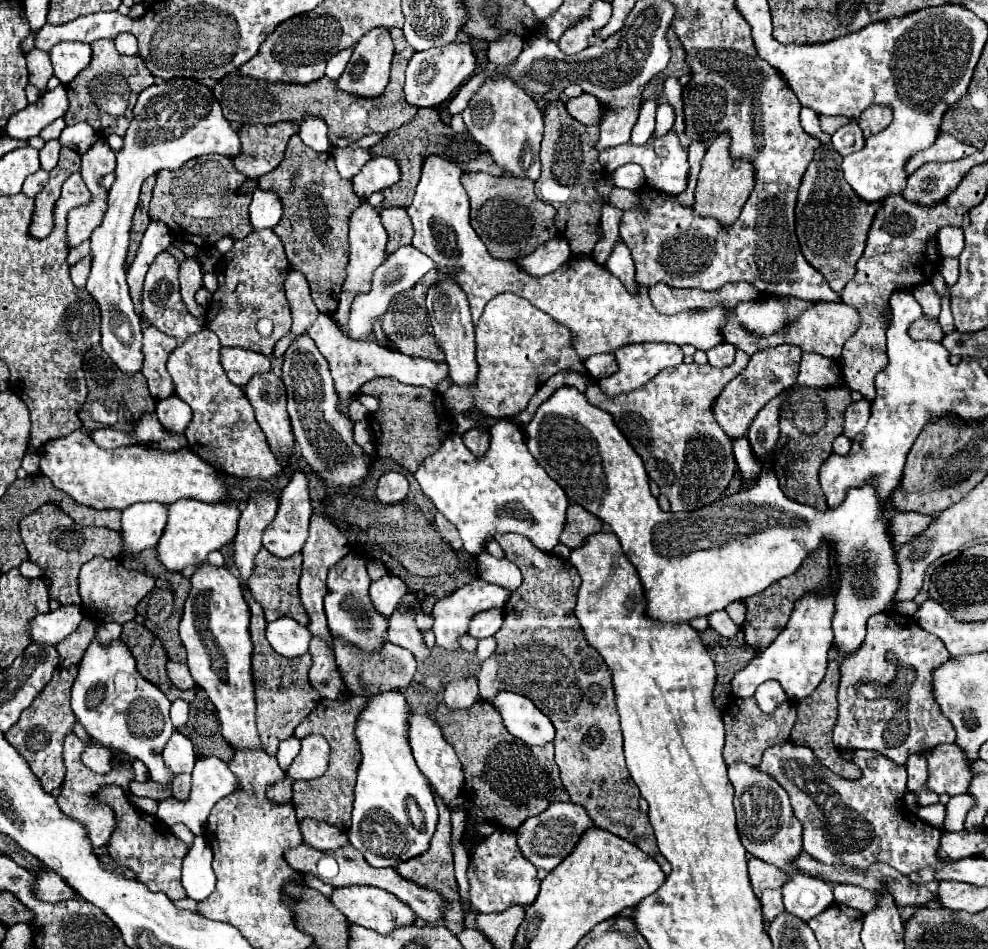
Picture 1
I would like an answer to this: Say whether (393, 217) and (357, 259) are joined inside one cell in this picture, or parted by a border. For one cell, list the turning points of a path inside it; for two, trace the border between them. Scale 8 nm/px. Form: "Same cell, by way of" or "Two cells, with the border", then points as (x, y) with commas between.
Two cells, with the border (378, 210), (382, 224), (384, 225), (384, 228), (386, 229), (388, 235), (388, 243), (386, 246), (387, 254)

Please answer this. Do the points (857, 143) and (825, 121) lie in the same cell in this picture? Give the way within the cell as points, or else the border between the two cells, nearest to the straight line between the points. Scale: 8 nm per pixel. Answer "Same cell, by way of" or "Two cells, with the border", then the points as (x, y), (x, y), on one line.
Two cells, with the border (832, 136), (842, 126), (844, 126), (844, 124), (850, 122), (850, 119)

